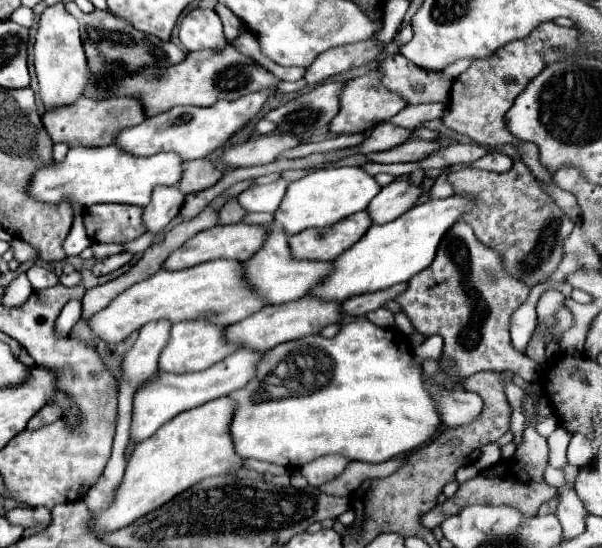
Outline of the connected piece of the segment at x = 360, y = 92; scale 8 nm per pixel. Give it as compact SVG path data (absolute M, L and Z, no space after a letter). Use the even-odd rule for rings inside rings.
M373 68L365 76L353 78L353 80L349 80L345 84L345 88L341 92L341 110L333 118L329 130L333 134L355 134L355 132L363 132L363 130L371 128L379 120L389 120L391 116L395 116L397 112L401 112L405 106L407 106L407 100L401 98L399 94L387 90L381 84L381 70L379 68ZM357 126L365 126L365 128L357 128Z

